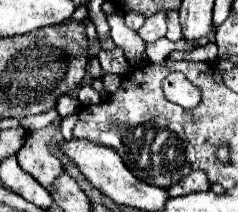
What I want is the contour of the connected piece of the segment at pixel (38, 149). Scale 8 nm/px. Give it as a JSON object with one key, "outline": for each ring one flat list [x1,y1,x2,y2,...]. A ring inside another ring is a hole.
{"outline":[[61,118,53,120,53,124,47,128,29,132,25,144,17,152,19,166,27,174,31,174,43,188,51,188,51,184,55,184,55,180,61,174,65,174,61,160,49,148,51,138,59,130,59,126,61,126]]}

